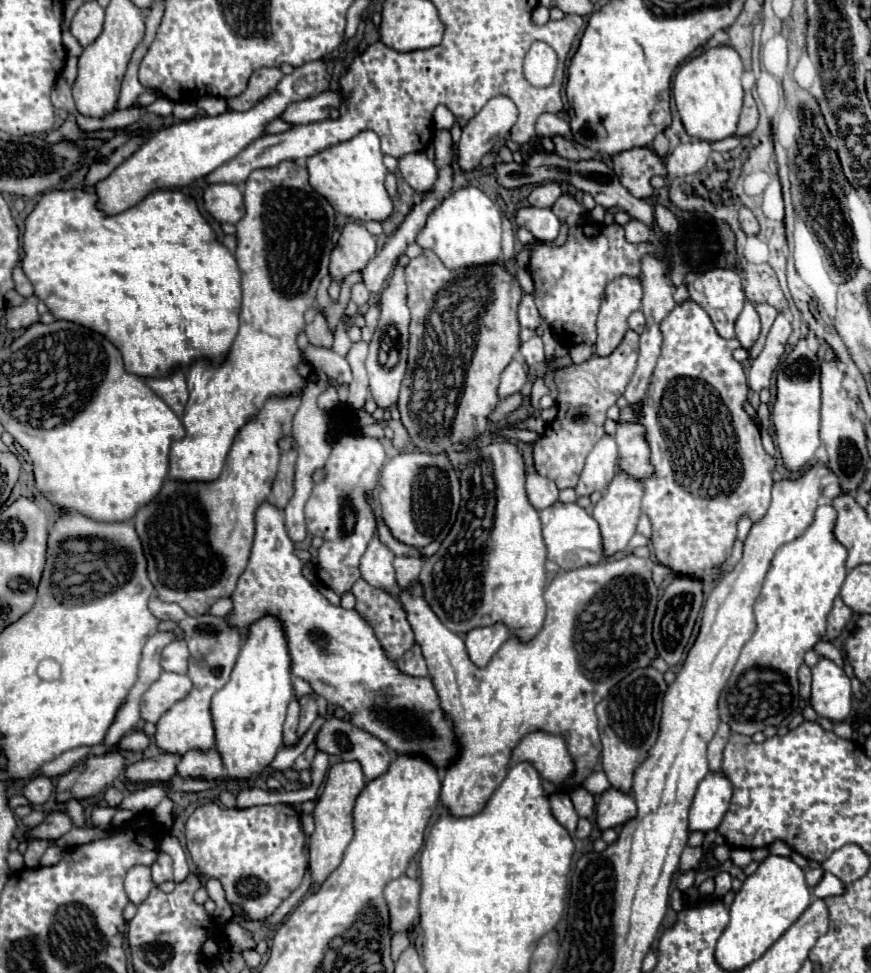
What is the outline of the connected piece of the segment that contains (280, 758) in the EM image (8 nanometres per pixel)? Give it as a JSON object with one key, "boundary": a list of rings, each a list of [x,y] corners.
{"boundary":[[[320,716],[320,718],[312,724],[312,728],[306,732],[306,736],[302,738],[302,742],[300,742],[296,748],[292,748],[292,750],[288,750],[288,752],[286,752],[286,748],[280,748],[280,750],[276,752],[276,756],[274,756],[274,760],[270,762],[270,768],[274,768],[274,770],[286,770],[286,768],[290,768],[290,766],[294,764],[294,760],[296,760],[296,758],[306,750],[306,746],[312,742],[316,730],[318,730],[322,724],[324,724],[324,716]]]}

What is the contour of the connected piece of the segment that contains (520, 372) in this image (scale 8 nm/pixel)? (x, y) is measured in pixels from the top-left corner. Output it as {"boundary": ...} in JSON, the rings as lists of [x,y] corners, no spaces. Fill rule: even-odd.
{"boundary":[[[514,358],[502,372],[500,376],[500,386],[498,386],[498,394],[500,398],[506,398],[514,392],[520,392],[520,388],[526,382],[526,370],[520,358]]]}

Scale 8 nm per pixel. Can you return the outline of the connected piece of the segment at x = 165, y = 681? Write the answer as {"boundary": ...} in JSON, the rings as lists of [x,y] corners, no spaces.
{"boundary":[[[162,672],[160,678],[142,696],[142,718],[146,722],[158,722],[160,716],[180,698],[188,694],[192,682],[184,674]]]}

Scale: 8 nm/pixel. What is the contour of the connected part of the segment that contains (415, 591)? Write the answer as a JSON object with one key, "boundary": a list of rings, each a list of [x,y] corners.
{"boundary":[[[628,556],[616,562],[604,562],[594,566],[588,564],[584,568],[574,568],[558,574],[544,592],[548,612],[542,630],[528,642],[510,636],[500,646],[496,656],[492,656],[486,668],[478,668],[472,664],[466,652],[464,638],[448,630],[438,620],[438,616],[426,604],[420,584],[412,584],[408,590],[398,594],[398,600],[404,604],[408,622],[416,634],[416,642],[422,646],[422,654],[428,662],[428,674],[432,676],[434,686],[440,694],[442,708],[446,716],[454,720],[454,730],[462,744],[460,760],[444,772],[440,794],[440,800],[454,816],[472,816],[482,810],[490,794],[504,780],[514,746],[520,742],[522,736],[534,730],[562,734],[576,762],[576,776],[564,786],[554,786],[552,782],[544,780],[546,794],[576,788],[576,784],[582,784],[584,778],[594,770],[602,752],[598,718],[594,710],[596,704],[612,690],[614,684],[624,680],[624,676],[628,676],[636,668],[648,668],[650,662],[658,656],[652,640],[652,620],[658,604],[658,586],[652,580],[652,566],[654,560],[650,558]]]}

